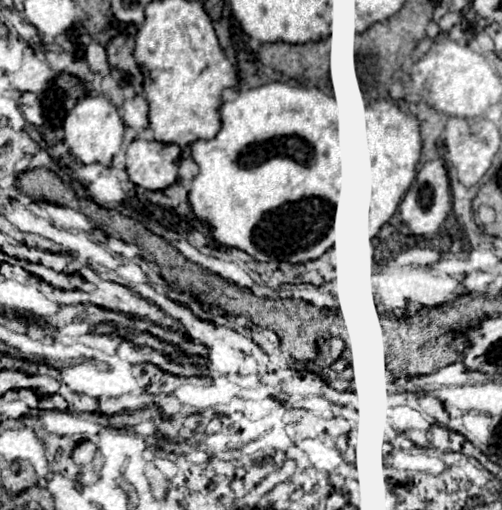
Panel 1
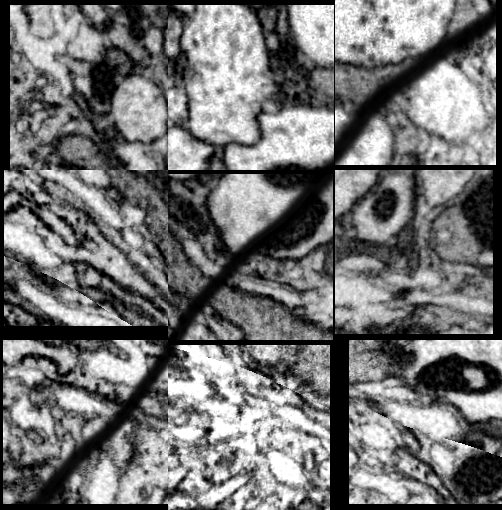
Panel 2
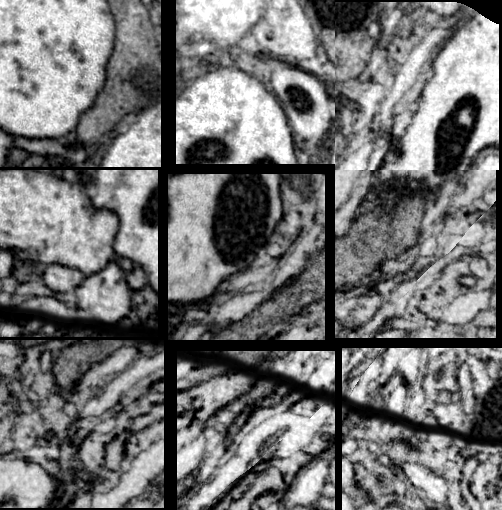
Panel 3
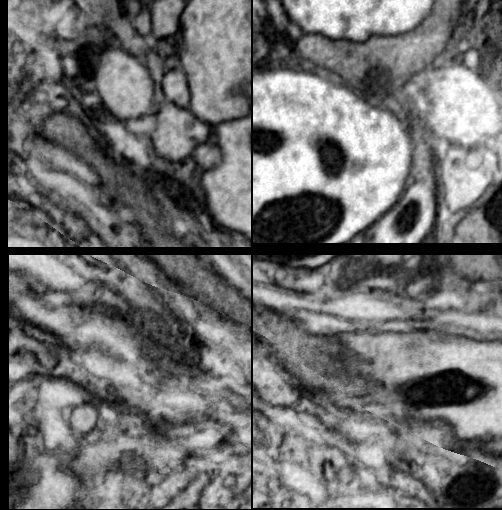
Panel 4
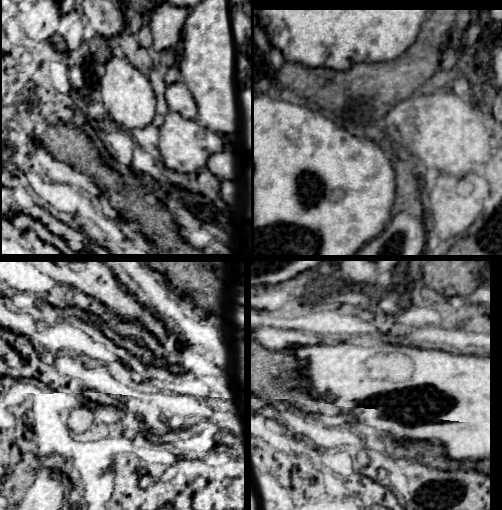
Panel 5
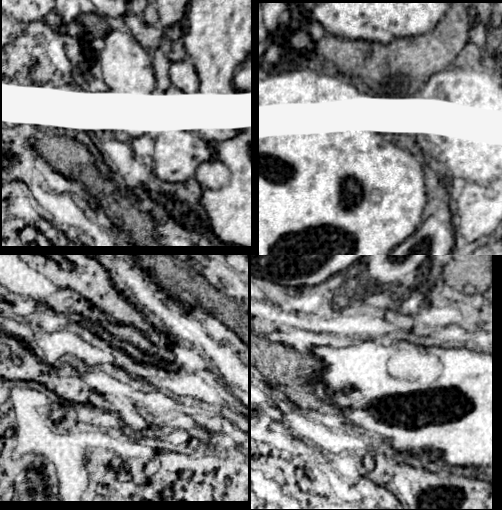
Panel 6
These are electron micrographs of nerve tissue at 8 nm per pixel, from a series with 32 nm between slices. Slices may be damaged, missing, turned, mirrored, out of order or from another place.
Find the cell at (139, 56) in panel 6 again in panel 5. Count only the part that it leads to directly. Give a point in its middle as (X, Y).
(126, 93)

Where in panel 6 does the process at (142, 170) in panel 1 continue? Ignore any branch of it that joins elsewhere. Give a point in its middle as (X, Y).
(178, 153)

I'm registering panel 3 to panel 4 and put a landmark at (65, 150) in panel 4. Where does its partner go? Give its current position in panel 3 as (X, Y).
(90, 374)

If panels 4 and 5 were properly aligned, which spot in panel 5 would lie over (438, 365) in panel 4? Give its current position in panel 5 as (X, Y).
(412, 380)

